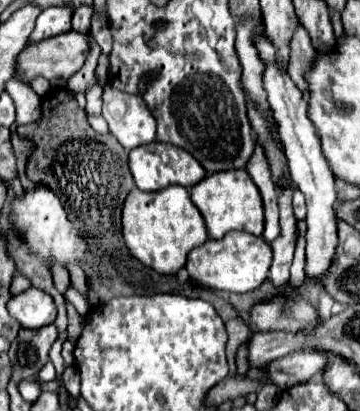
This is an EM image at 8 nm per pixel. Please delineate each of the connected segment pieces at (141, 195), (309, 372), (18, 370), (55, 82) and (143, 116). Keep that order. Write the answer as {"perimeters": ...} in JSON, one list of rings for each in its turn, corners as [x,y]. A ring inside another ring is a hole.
{"perimeters":[[[[135,188],[129,192],[123,208],[123,236],[131,256],[161,274],[177,274],[185,266],[187,254],[209,238],[205,220],[185,188],[165,188],[165,192],[141,192]]],[[[317,350],[293,352],[293,356],[283,356],[281,360],[269,362],[269,380],[279,388],[291,388],[293,384],[301,384],[311,380],[317,374],[323,374],[327,366],[327,354]]],[[[49,324],[37,330],[21,328],[17,340],[9,348],[13,364],[13,380],[37,376],[37,372],[49,362],[49,350],[57,340],[57,326]]],[[[69,30],[65,34],[43,40],[41,44],[25,48],[17,58],[17,70],[23,72],[25,80],[33,80],[35,76],[41,74],[51,82],[51,86],[65,88],[67,80],[85,64],[87,54],[89,54],[89,34],[79,34],[75,30]]],[[[109,84],[103,88],[103,118],[109,124],[109,132],[127,152],[155,140],[155,120],[145,108],[145,102]]]]}

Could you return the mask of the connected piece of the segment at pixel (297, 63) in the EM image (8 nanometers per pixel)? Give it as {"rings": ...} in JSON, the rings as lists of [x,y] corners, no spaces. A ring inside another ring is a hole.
{"rings":[[[299,24],[293,32],[293,38],[289,42],[289,50],[291,50],[291,56],[289,56],[289,64],[287,64],[287,70],[289,70],[289,76],[293,78],[293,82],[297,86],[303,88],[305,92],[305,80],[303,80],[303,70],[305,66],[309,66],[313,62],[313,54],[315,54],[315,48],[311,46],[311,38],[307,34],[307,30]]]}

